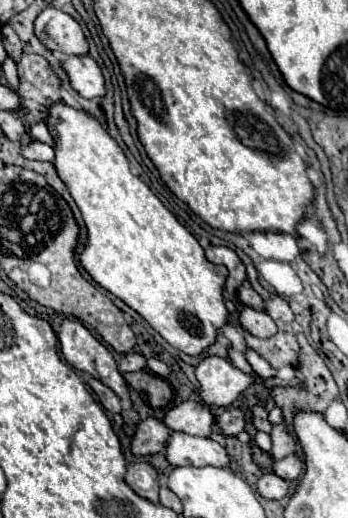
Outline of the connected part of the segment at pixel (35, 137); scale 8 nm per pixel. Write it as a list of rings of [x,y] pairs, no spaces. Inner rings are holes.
[[[42,121],[36,123],[34,129],[30,129],[30,139],[32,139],[32,141],[42,141],[42,143],[46,143],[46,145],[52,143],[52,135],[48,133],[48,129],[46,129],[46,125],[44,125]]]

